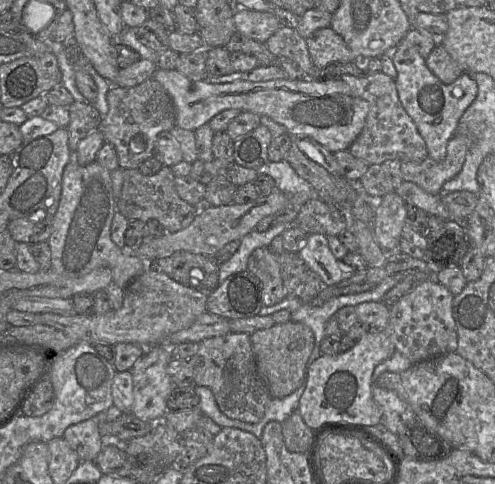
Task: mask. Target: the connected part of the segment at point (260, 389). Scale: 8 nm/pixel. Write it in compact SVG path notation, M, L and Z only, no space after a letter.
M230 332L223 336L216 336L216 337L204 339L198 343L198 351L193 357L191 357L190 359L180 359L180 360L191 360L191 364L194 369L194 384L197 386L208 387L212 391L214 398L216 400L217 406L219 407L220 411L223 414L225 414L230 419L236 419L242 422L253 424L253 423L259 422L263 418L266 412L266 409L268 407L268 404L272 400L272 396L270 395L266 385L264 384L264 382L262 381L262 379L259 377L257 373L256 361L255 361L255 357L252 352L250 335L251 334L247 334L243 332L242 333Z

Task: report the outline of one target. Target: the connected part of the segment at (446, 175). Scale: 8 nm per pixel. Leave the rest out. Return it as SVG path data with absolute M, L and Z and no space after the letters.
M454 134L448 141L446 157L435 161L427 157L421 162L402 162L403 181L413 182L425 192L441 195L445 182L461 171L471 140L463 134Z

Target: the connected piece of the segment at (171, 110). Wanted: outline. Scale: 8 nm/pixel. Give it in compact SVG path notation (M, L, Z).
M151 77L134 87L112 86L107 94L107 102L109 110L103 117L99 128L104 140L114 146L120 168L138 169L144 161L156 155L158 135L161 132L170 132L176 126L176 114L172 99L163 86Z

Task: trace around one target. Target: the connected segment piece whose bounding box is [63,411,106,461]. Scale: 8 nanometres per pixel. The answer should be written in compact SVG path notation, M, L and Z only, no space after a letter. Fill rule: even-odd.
M106 411L69 426L63 438L68 442L71 449L79 456L81 461L94 461L103 448L99 424L106 420Z

